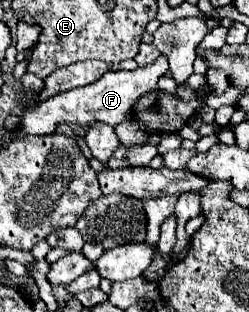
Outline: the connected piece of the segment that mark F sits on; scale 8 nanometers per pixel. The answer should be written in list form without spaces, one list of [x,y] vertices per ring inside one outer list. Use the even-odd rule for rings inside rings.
[[[161,55],[153,65],[147,67],[137,67],[133,71],[109,71],[105,73],[101,79],[97,79],[95,83],[87,85],[87,87],[77,87],[71,91],[65,91],[61,95],[55,95],[47,101],[43,101],[39,107],[29,109],[23,113],[23,125],[17,137],[25,137],[25,135],[49,135],[55,131],[57,123],[81,123],[81,125],[89,125],[93,121],[103,121],[111,127],[115,127],[117,123],[121,123],[123,119],[127,119],[135,107],[135,103],[139,101],[139,97],[143,97],[145,93],[155,91],[157,87],[157,79],[169,69],[167,65],[167,57]]]

